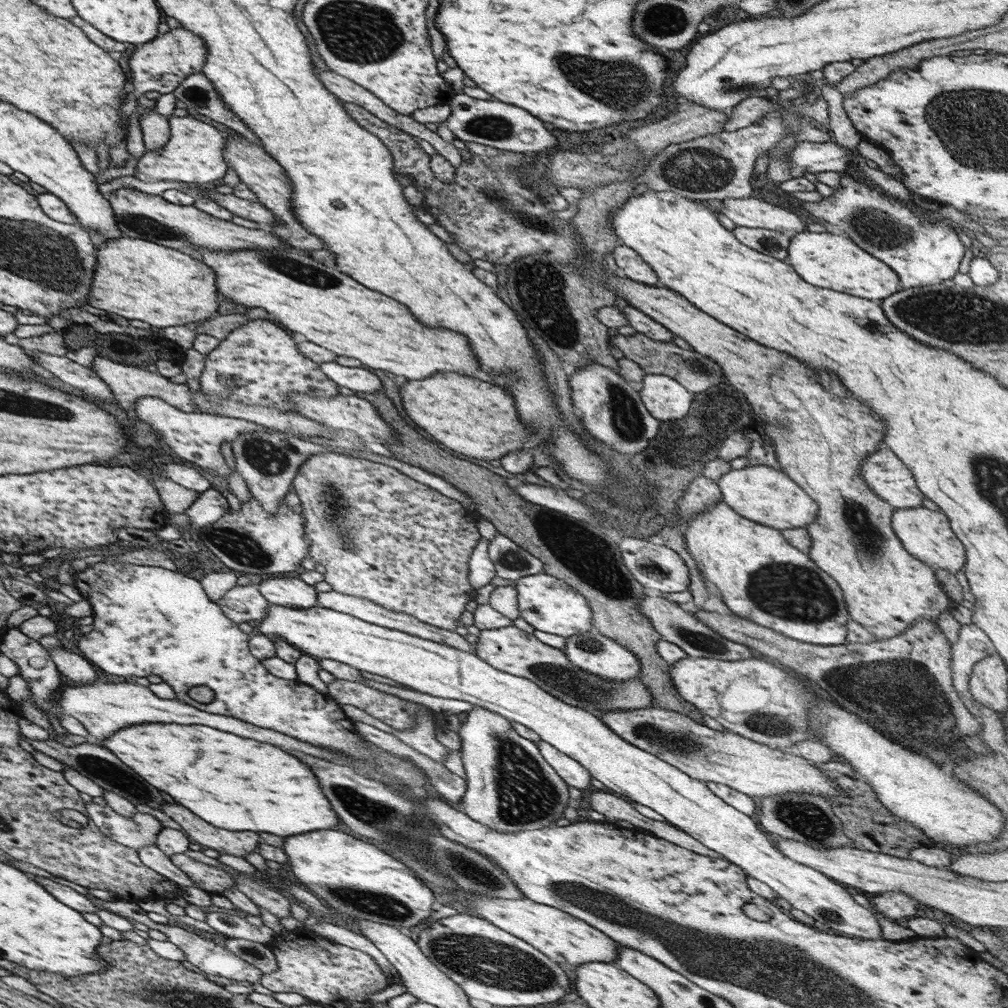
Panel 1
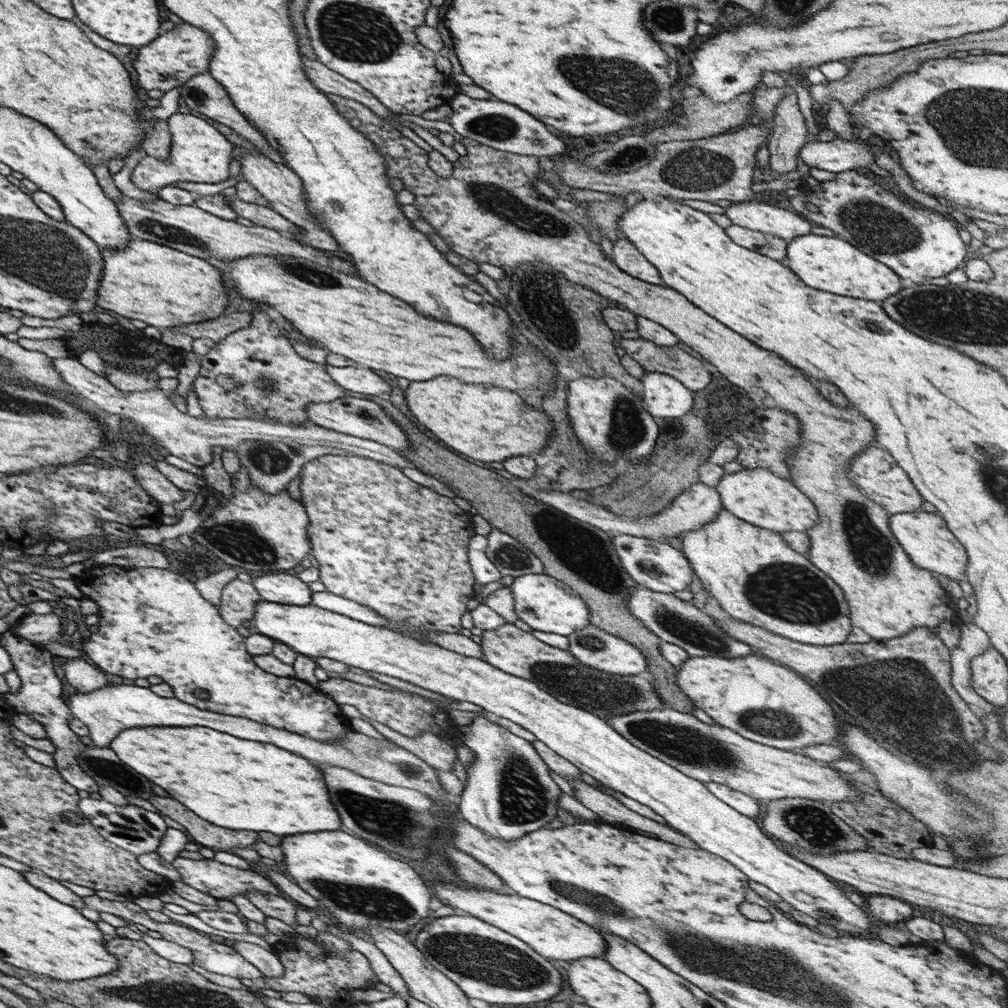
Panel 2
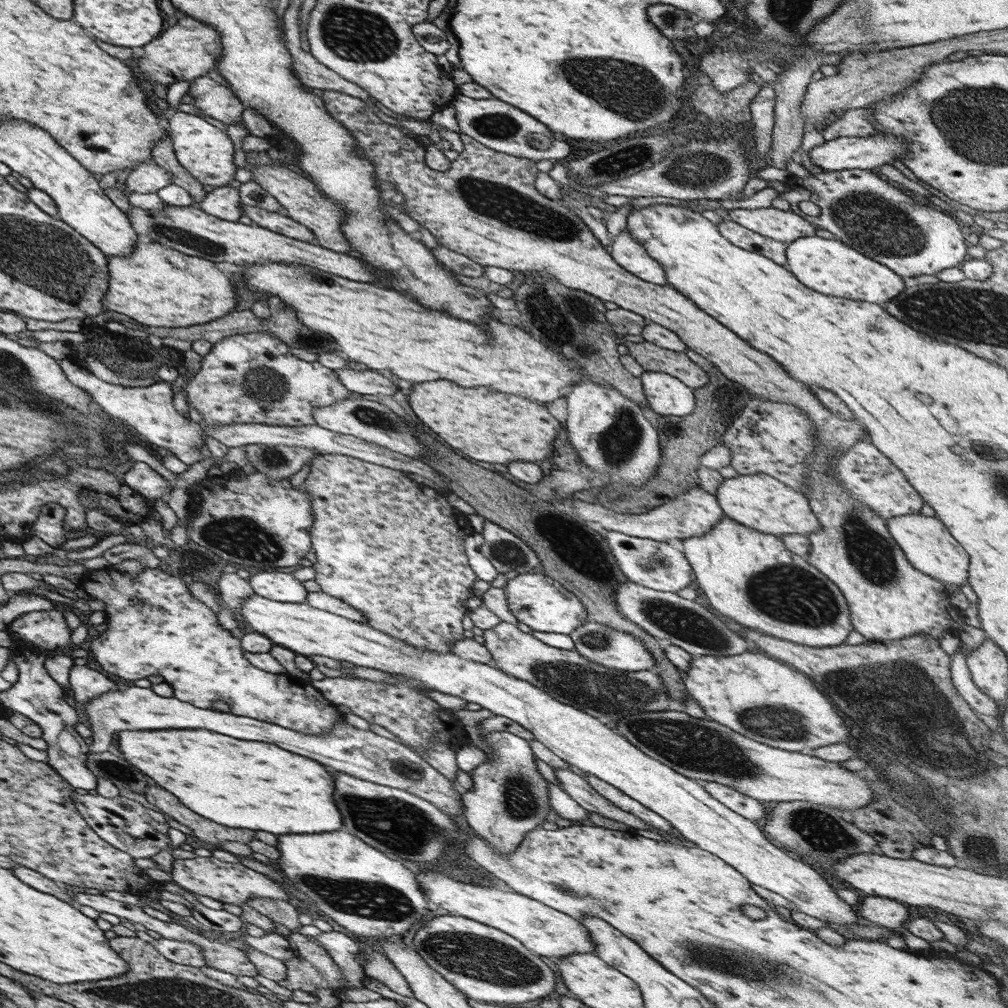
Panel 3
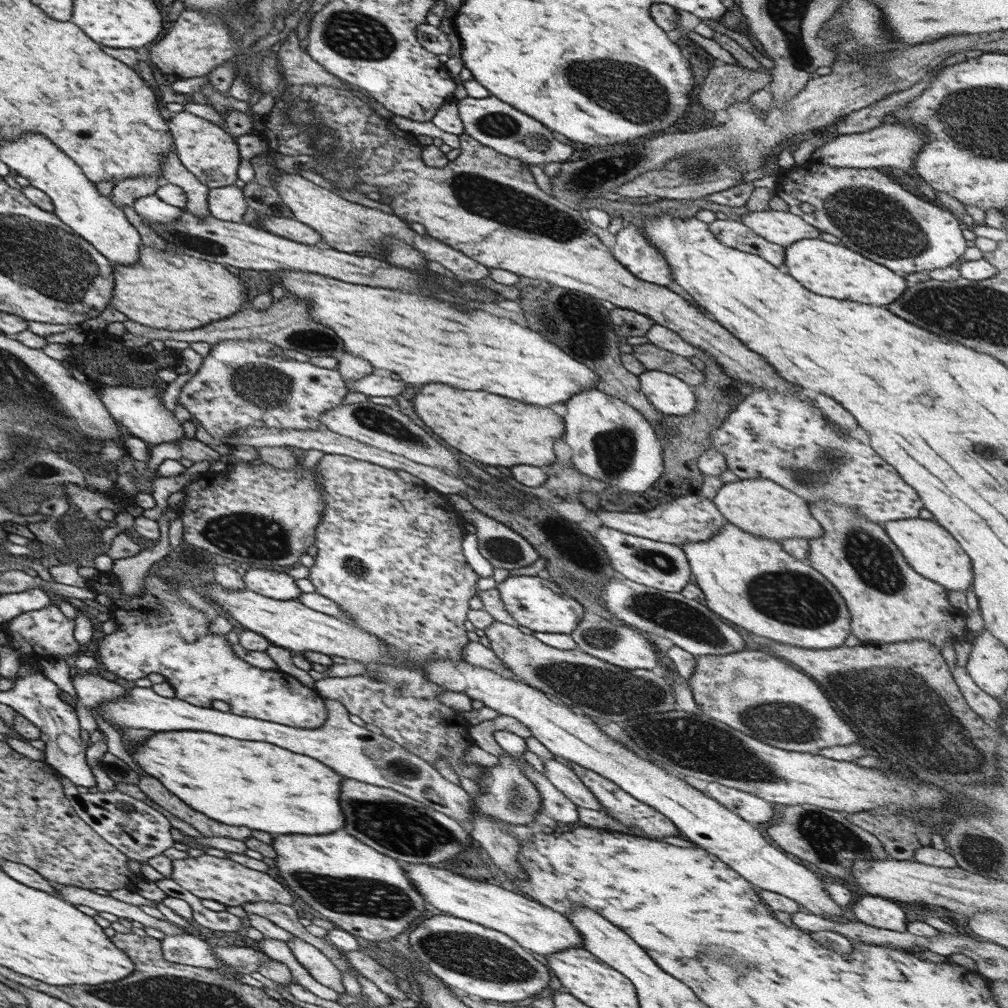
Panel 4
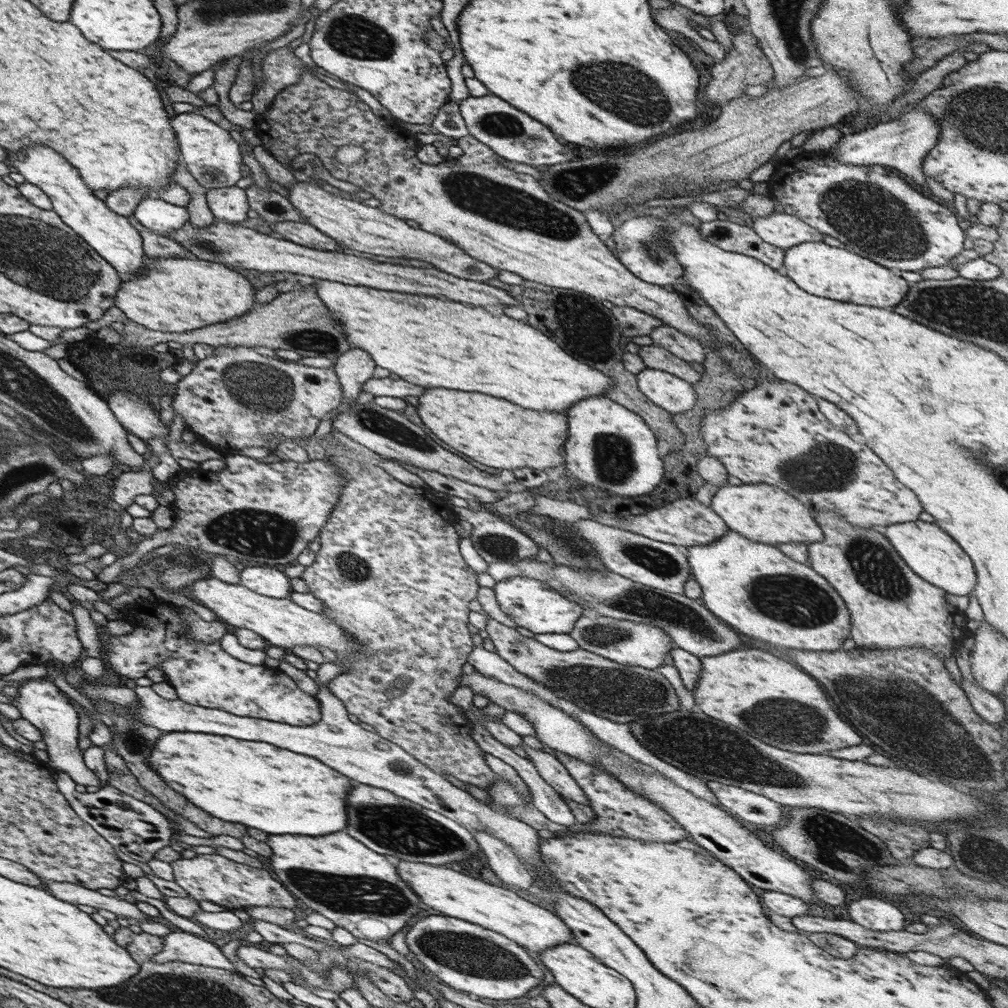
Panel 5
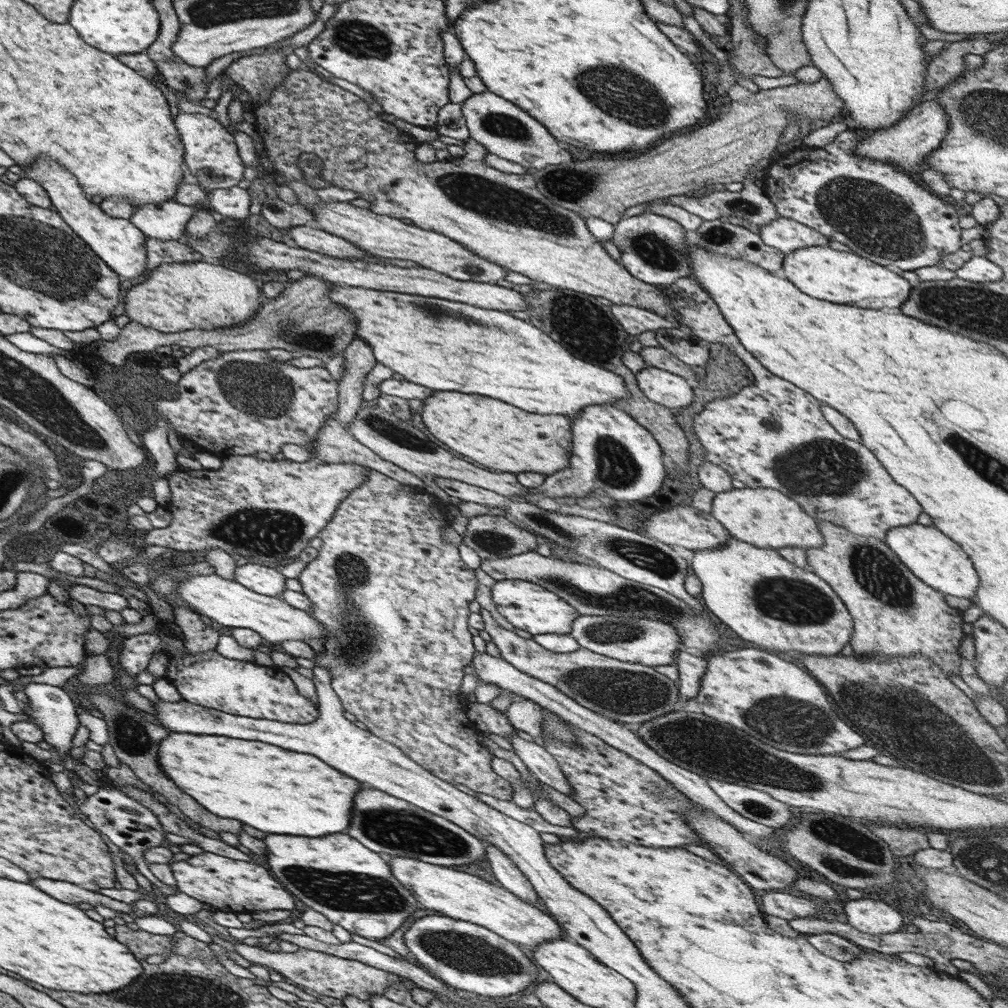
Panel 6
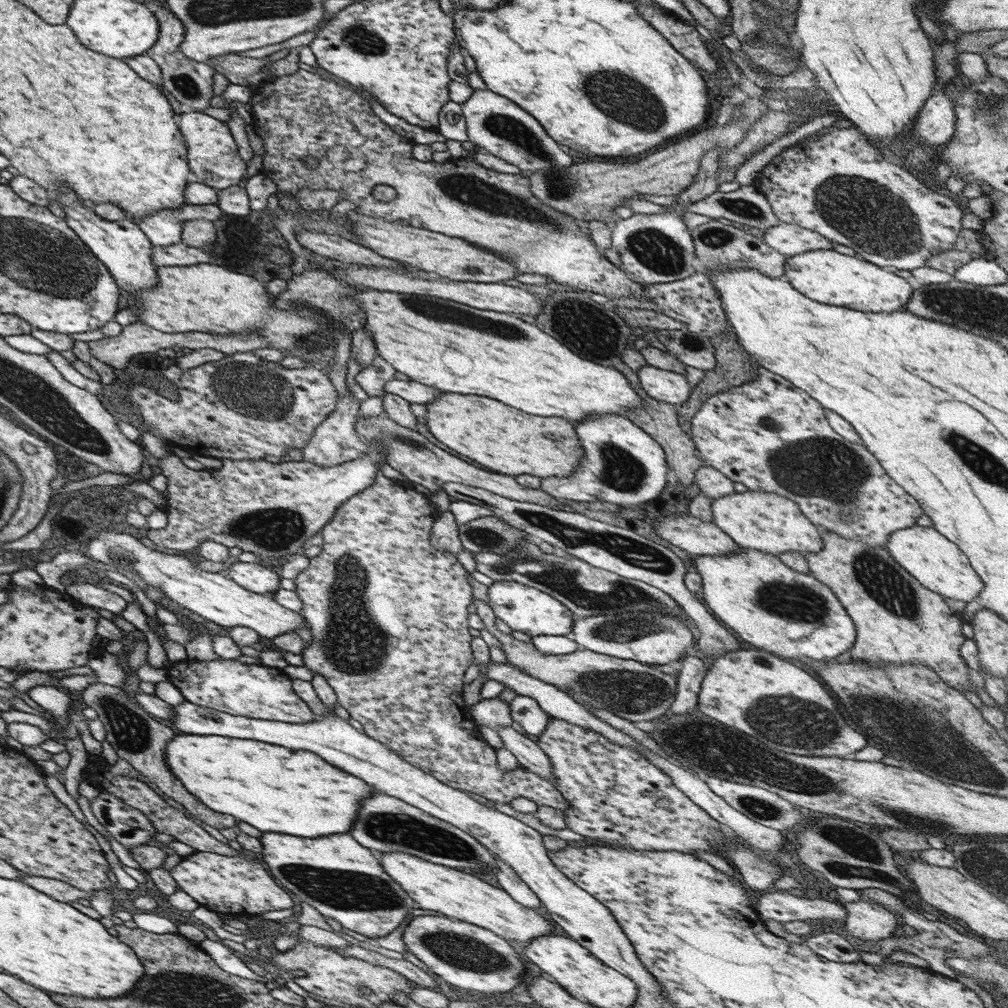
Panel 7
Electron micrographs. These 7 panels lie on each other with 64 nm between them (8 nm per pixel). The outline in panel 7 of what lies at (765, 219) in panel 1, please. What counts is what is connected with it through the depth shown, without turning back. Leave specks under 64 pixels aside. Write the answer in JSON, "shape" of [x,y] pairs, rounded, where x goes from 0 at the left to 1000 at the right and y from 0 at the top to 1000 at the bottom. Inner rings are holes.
{"shape":[[[772,220],[759,228],[756,238],[763,246],[780,255],[802,248],[822,248],[826,244],[823,238],[813,232],[780,220]]]}

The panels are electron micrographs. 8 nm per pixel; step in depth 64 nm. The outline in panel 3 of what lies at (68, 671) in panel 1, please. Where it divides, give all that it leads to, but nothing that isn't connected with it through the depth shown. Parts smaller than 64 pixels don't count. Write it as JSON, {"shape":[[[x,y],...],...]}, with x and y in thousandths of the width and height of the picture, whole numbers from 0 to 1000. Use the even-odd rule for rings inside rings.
{"shape":[[[72,659],[67,670],[69,684],[72,686],[73,702],[78,703],[78,706],[75,706],[77,714],[89,723],[90,718],[86,714],[82,699],[87,697],[89,692],[116,685],[118,680],[84,659]]]}

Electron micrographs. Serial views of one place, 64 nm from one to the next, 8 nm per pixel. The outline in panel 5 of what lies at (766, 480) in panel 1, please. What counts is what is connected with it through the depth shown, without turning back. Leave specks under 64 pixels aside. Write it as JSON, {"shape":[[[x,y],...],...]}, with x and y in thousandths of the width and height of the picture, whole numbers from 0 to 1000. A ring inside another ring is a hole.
{"shape":[[[736,480],[712,483],[705,493],[704,505],[719,519],[722,526],[734,530],[741,536],[756,538],[765,542],[777,538],[813,538],[816,534],[815,526],[801,506],[784,490],[764,480]]]}

